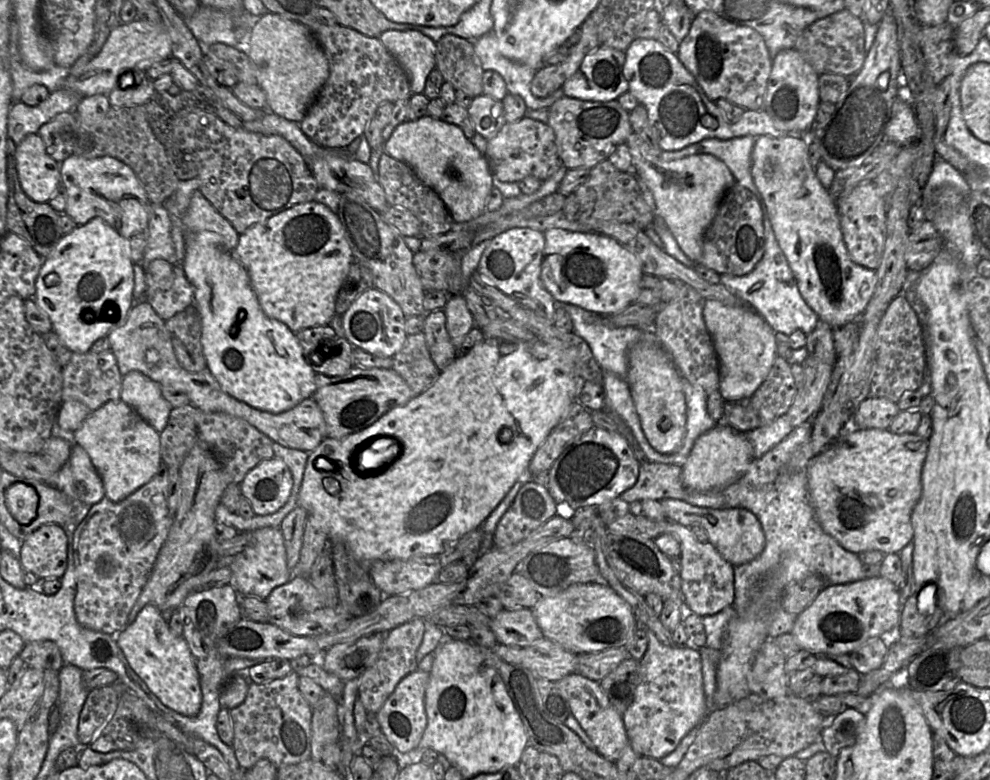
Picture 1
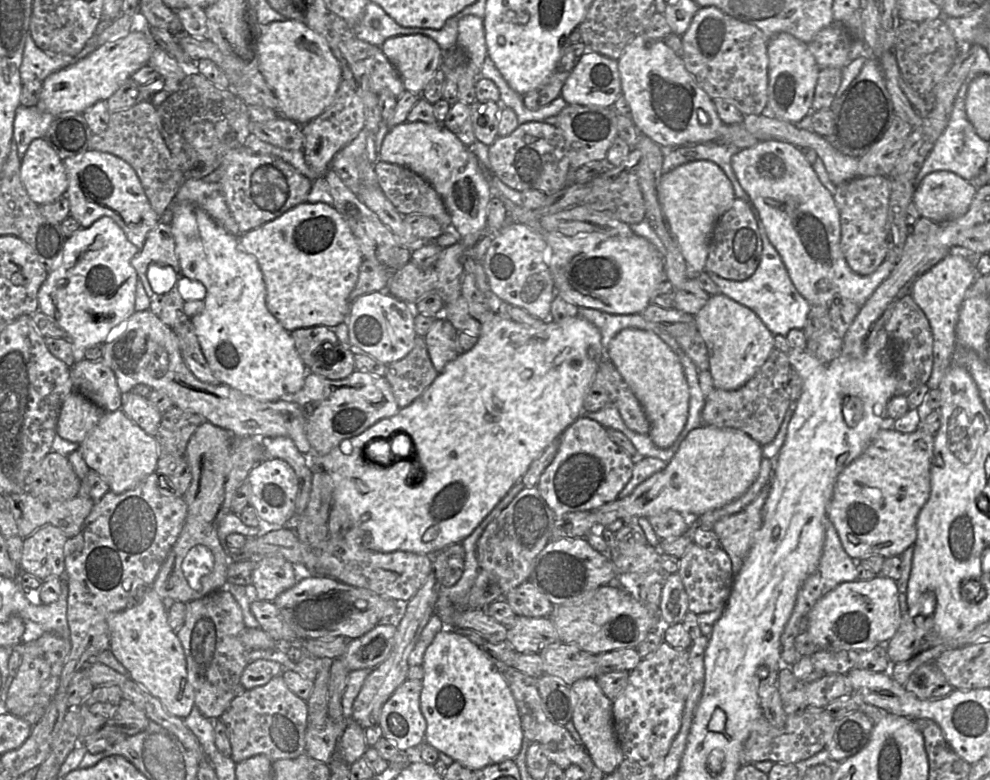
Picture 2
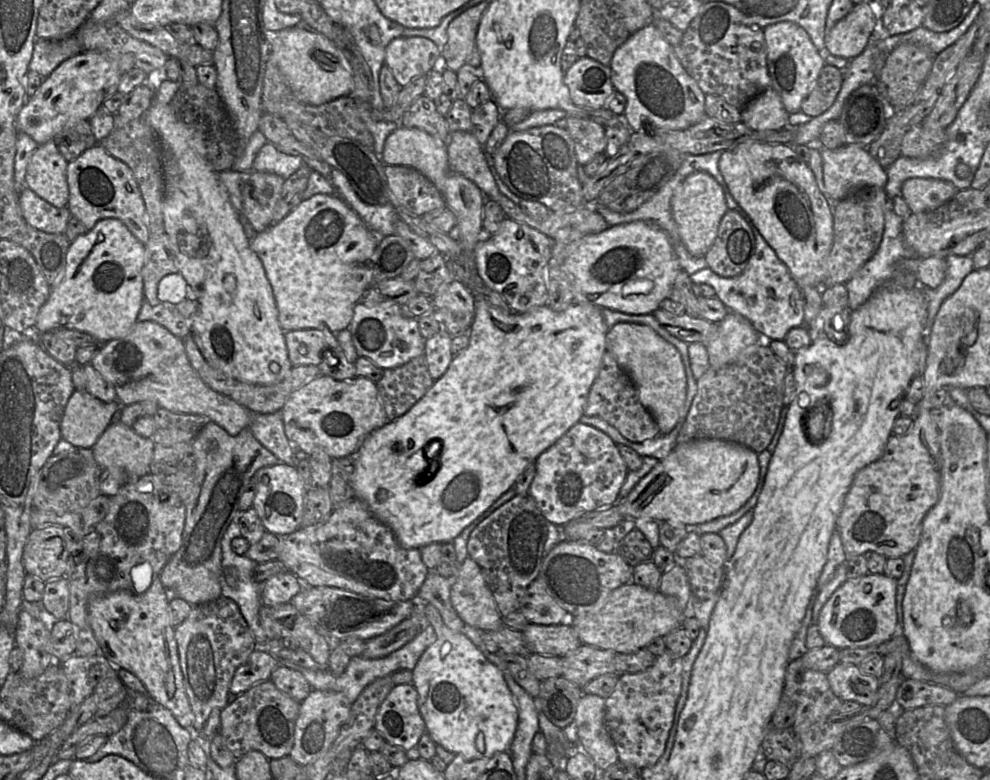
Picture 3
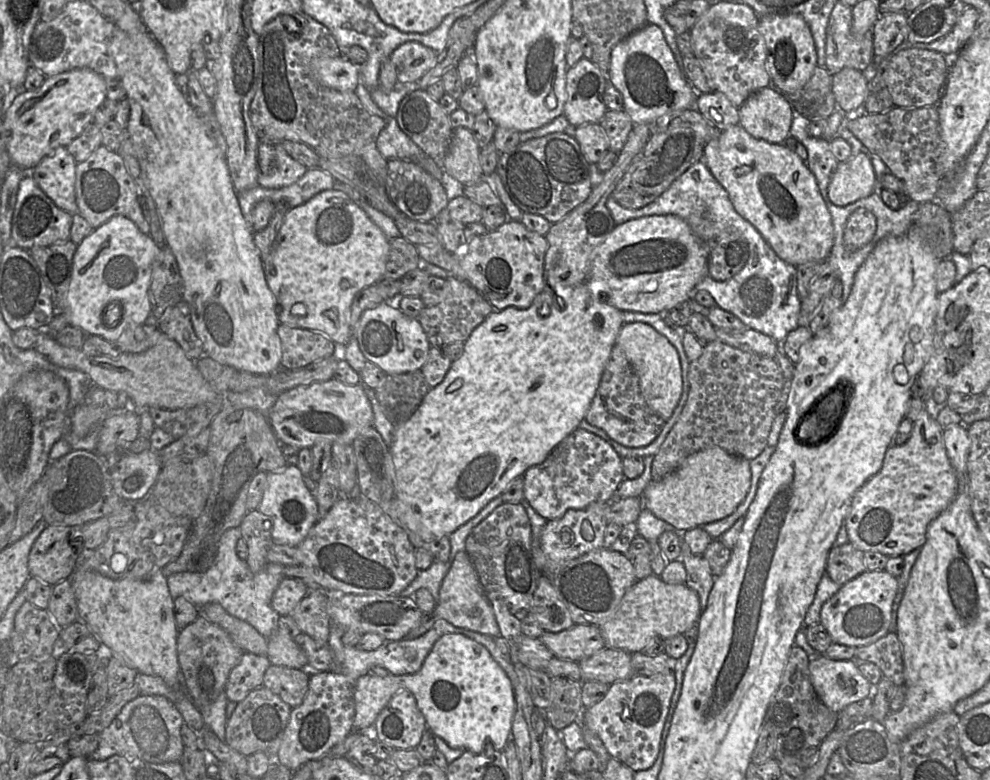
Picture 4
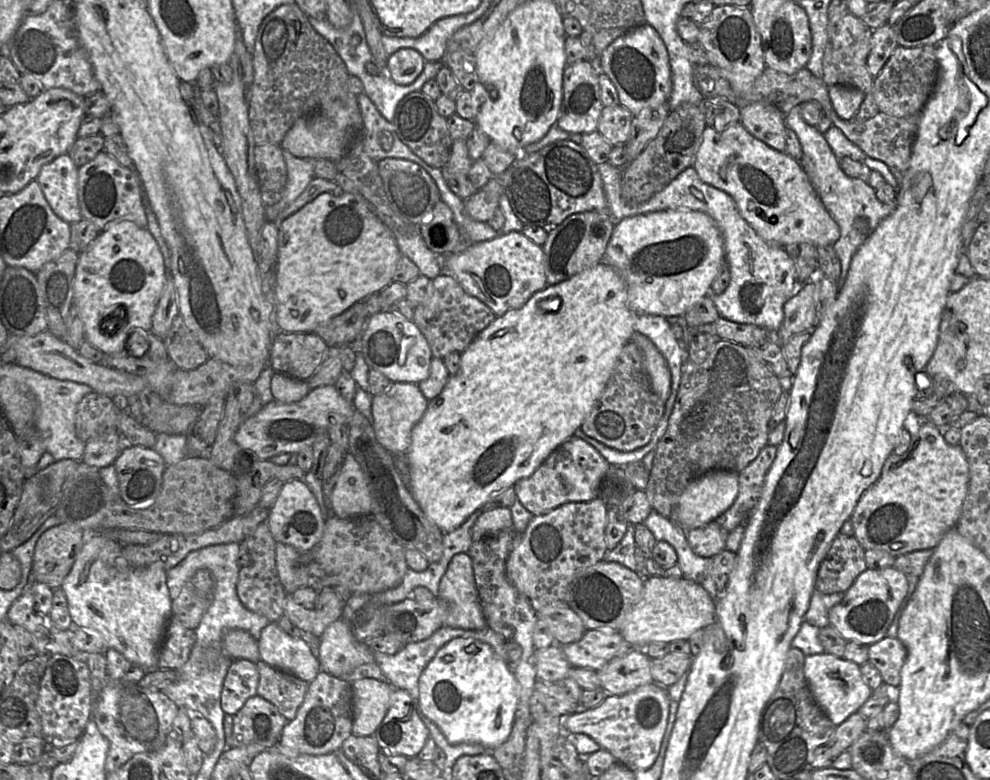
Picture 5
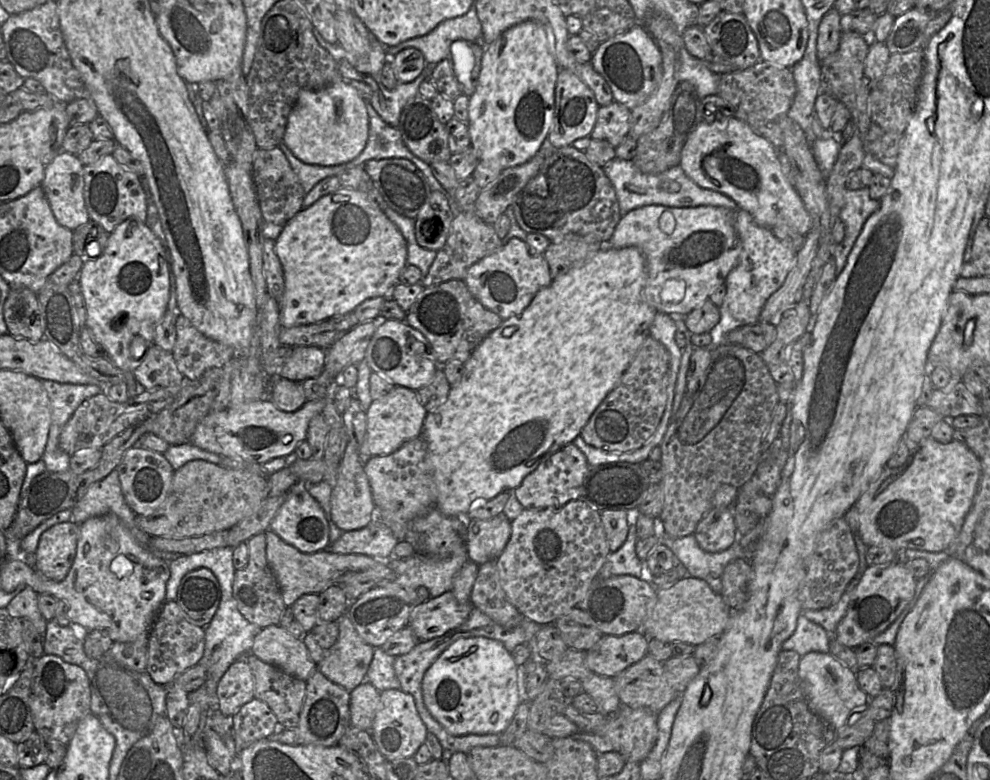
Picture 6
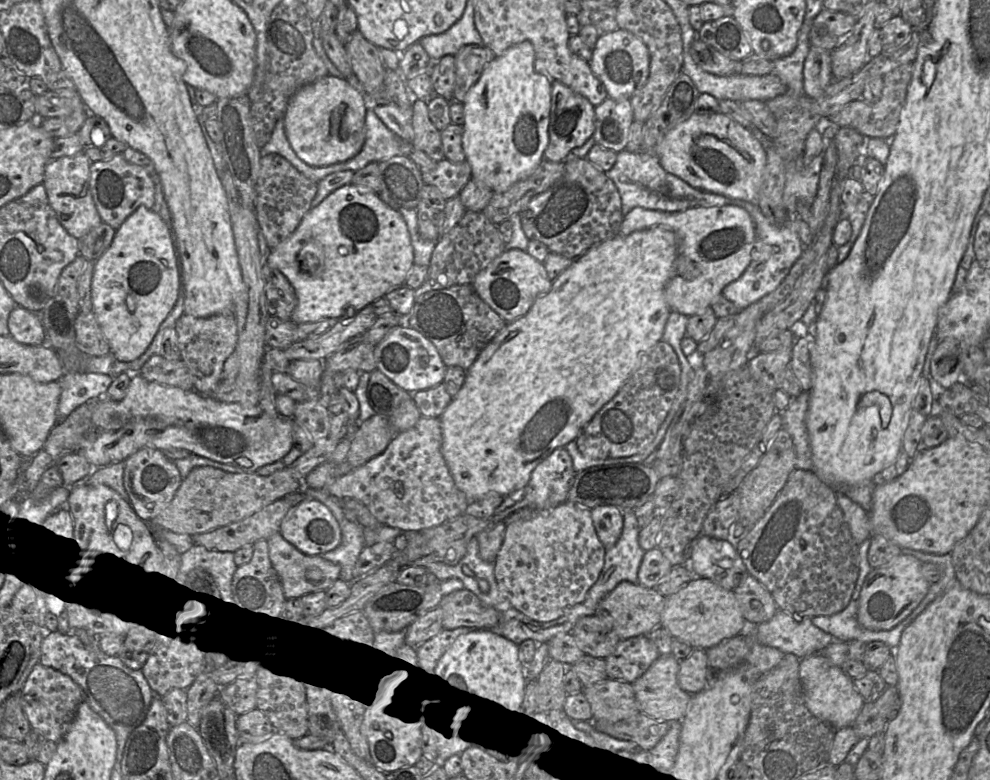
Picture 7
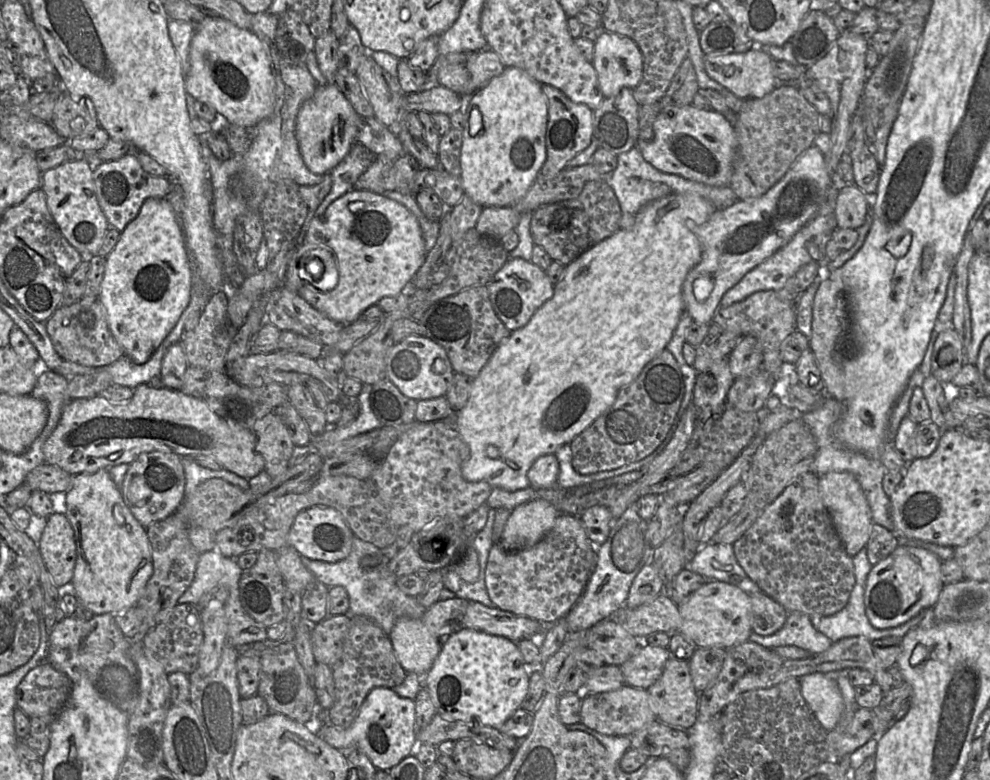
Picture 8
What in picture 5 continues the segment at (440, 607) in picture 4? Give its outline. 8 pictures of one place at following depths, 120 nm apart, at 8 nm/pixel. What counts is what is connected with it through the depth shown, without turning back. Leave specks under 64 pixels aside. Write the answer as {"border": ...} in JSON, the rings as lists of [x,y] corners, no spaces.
{"border":[[[458,553],[452,558],[440,581],[437,597],[445,602],[448,609],[443,626],[466,630],[487,627],[468,553]]]}

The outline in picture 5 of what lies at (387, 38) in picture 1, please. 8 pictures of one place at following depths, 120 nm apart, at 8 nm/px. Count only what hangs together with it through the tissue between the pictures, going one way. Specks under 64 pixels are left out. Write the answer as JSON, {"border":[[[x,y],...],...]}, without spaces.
{"border":[[[401,48],[389,56],[386,72],[399,85],[413,83],[422,73],[426,60],[412,48]]]}

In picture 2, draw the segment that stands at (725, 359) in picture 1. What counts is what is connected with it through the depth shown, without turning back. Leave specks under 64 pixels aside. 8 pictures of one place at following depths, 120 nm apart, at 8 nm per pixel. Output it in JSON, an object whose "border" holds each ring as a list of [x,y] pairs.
{"border":[[[722,293],[709,296],[706,304],[695,315],[695,321],[708,349],[709,371],[714,387],[717,389],[736,390],[742,387],[756,374],[773,349],[775,349],[774,335],[755,312]]]}

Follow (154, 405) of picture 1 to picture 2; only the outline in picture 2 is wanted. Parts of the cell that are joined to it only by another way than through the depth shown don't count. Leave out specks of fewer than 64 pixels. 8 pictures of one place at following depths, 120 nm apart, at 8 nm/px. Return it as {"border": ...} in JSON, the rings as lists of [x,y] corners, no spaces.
{"border":[[[133,391],[122,394],[122,410],[147,434],[156,435],[162,413],[146,397]]]}

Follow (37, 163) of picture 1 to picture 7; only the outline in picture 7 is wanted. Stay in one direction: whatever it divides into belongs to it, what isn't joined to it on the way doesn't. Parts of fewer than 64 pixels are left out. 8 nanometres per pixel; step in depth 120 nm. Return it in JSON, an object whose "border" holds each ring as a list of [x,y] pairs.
{"border":[[[84,153],[52,159],[45,167],[42,183],[61,225],[78,240],[102,222],[90,189],[90,165]]]}

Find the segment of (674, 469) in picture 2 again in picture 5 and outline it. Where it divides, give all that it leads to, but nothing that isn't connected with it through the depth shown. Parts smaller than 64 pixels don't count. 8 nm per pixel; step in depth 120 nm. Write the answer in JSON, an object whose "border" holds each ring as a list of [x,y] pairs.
{"border":[[[712,470],[694,480],[684,489],[672,514],[672,521],[685,530],[704,526],[728,510],[739,491],[738,473],[727,470]]]}

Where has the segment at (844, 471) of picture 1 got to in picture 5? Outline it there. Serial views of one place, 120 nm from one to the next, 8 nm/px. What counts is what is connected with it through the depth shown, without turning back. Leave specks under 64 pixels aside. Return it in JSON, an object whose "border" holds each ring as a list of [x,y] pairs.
{"border":[[[922,421],[909,449],[902,455],[891,453],[885,460],[878,480],[858,499],[850,517],[854,537],[865,550],[883,550],[895,557],[935,549],[959,521],[970,479],[967,458],[960,445],[949,445],[938,427]]]}

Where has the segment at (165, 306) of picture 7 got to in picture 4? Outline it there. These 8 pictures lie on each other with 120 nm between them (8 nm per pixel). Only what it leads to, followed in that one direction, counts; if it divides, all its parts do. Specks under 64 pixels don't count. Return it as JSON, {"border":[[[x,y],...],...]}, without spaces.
{"border":[[[122,215],[113,216],[107,222],[105,222],[104,224],[102,224],[100,227],[94,229],[86,238],[84,238],[82,240],[82,242],[80,244],[77,245],[76,252],[74,254],[73,262],[72,262],[72,275],[71,275],[71,281],[70,281],[70,286],[69,286],[69,290],[68,290],[68,295],[67,295],[66,311],[56,311],[56,312],[67,313],[69,315],[70,325],[75,326],[75,327],[81,329],[84,332],[85,335],[96,335],[96,336],[99,336],[99,337],[103,338],[104,340],[107,340],[111,344],[117,343],[118,340],[119,340],[119,338],[125,332],[126,329],[137,328],[138,333],[142,333],[143,332],[142,325],[146,322],[146,320],[148,319],[148,317],[151,315],[151,312],[152,312],[152,305],[151,305],[151,301],[150,301],[149,288],[150,288],[150,283],[151,283],[152,265],[153,265],[153,262],[154,262],[154,260],[155,260],[155,258],[156,258],[156,256],[157,256],[157,254],[159,252],[159,248],[160,248],[160,246],[157,245],[152,240],[152,238],[150,237],[150,235],[142,233],[138,229],[138,227],[129,218],[127,218],[125,216],[122,216]]]}

